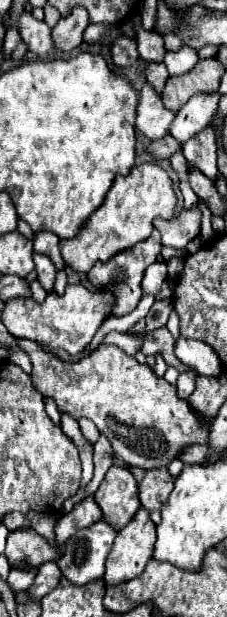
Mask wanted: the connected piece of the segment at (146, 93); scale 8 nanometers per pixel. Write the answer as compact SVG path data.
M144 84L136 110L135 127L150 140L160 140L168 134L174 114L162 106L160 96L150 84Z

